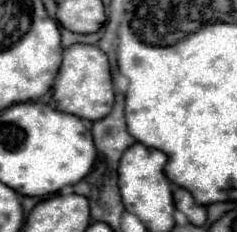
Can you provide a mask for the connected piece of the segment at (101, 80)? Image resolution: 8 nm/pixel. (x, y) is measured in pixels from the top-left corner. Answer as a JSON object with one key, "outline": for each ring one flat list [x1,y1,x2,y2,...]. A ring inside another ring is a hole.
{"outline":[[73,44,63,52,63,64,53,84,53,98,57,102,57,110,75,114,85,120,101,120,113,108,115,94,111,82,111,68,107,54,93,44]]}

